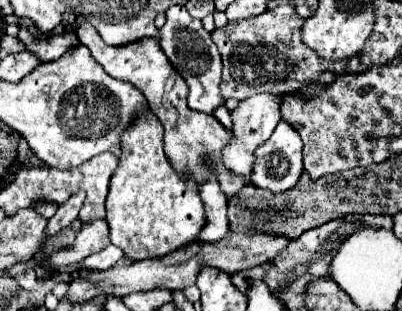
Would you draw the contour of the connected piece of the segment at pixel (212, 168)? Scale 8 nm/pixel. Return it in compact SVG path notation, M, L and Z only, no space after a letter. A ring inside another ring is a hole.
M64 21L64 27L76 33L80 43L90 49L92 57L106 69L108 75L112 75L120 81L128 81L136 89L140 89L140 93L146 97L146 101L150 105L150 111L160 119L160 123L164 127L164 151L166 151L172 167L178 173L192 179L198 187L208 177L216 177L216 181L220 183L220 189L224 191L228 201L232 197L240 195L240 191L248 185L246 179L240 175L234 175L222 163L222 149L226 147L228 141L232 141L232 133L214 115L196 113L194 109L188 109L188 105L186 105L188 85L180 77L180 73L176 73L176 69L172 67L172 63L168 61L168 57L164 55L164 51L160 49L156 39L146 37L146 39L122 45L122 47L110 47L102 41L98 31L92 25L88 25L86 21L80 23L78 27L72 27L72 23Z

